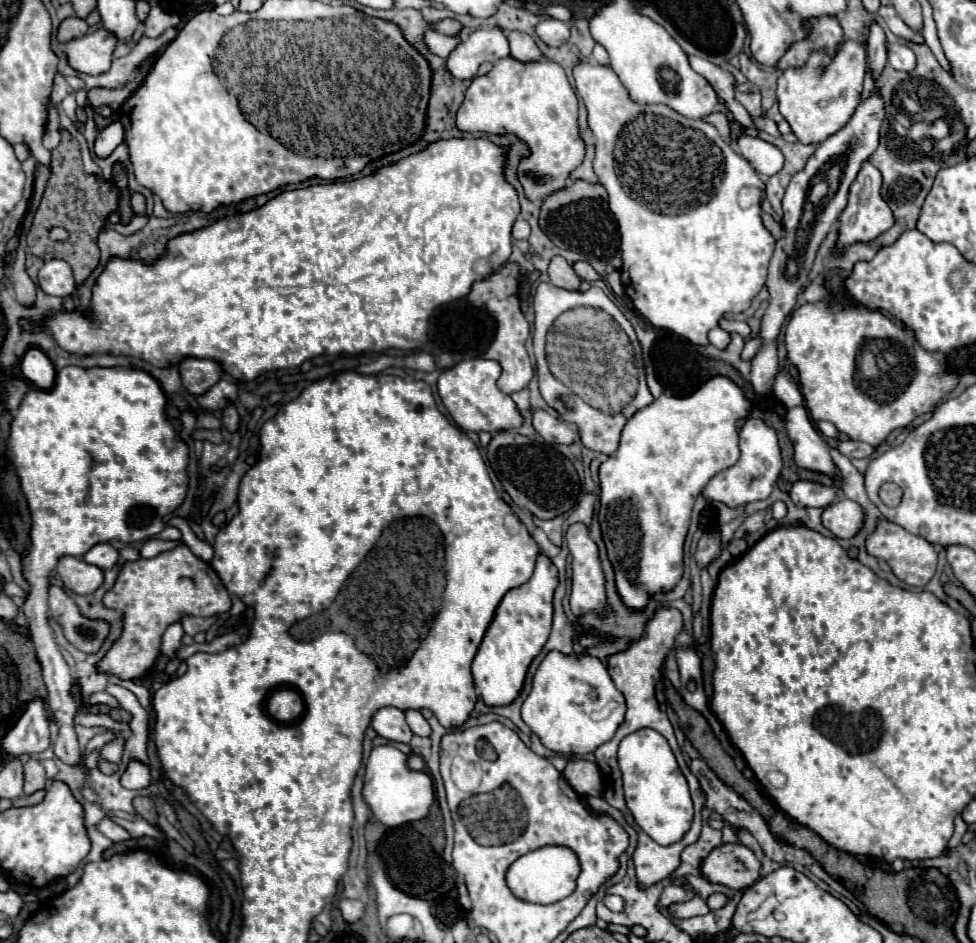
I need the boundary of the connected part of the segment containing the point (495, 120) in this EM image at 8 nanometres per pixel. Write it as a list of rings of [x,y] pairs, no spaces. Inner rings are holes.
[[[512,57],[496,61],[486,75],[472,79],[460,105],[456,127],[460,131],[516,135],[528,145],[530,155],[522,157],[516,169],[528,201],[544,199],[550,193],[564,189],[568,175],[580,167],[586,155],[578,131],[578,97],[568,83],[564,69],[554,61],[522,63]]]

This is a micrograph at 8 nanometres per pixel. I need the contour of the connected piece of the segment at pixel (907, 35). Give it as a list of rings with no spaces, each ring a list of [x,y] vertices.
[[[886,5],[886,7],[880,7],[878,9],[878,15],[882,15],[884,17],[884,21],[886,21],[886,25],[888,25],[888,29],[894,33],[894,35],[898,35],[898,37],[902,37],[904,41],[914,41],[914,43],[924,43],[924,37],[922,37],[922,33],[914,33],[900,17],[898,17],[898,13],[896,13],[896,9],[892,7],[892,5]]]

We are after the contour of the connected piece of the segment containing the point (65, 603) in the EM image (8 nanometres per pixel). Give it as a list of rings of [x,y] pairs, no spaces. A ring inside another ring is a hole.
[[[50,587],[48,605],[52,617],[60,623],[64,637],[82,653],[96,653],[110,635],[110,623],[104,619],[84,617],[74,599],[62,587]]]

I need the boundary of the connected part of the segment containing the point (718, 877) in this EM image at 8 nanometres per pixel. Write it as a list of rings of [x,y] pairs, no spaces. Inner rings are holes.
[[[740,843],[716,847],[702,863],[706,879],[730,889],[746,889],[754,885],[760,879],[760,869],[762,865],[756,855]]]

